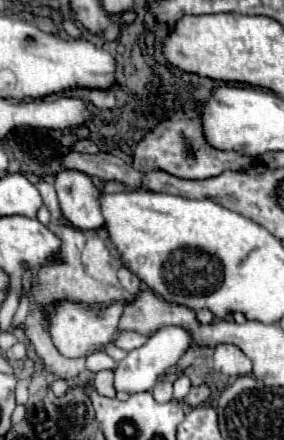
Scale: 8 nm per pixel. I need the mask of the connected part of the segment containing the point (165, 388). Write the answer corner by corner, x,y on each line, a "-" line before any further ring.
161,381
153,387
151,393
159,403
167,403
167,401
173,399
173,383
171,381

